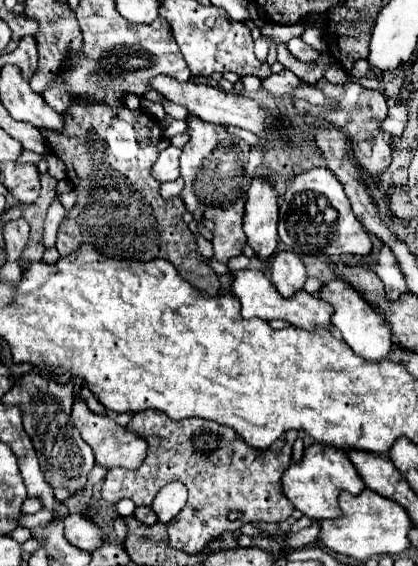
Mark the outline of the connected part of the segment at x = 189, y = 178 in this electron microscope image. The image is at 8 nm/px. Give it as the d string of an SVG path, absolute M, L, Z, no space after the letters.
M187 115L187 135L189 141L181 153L181 177L185 179L185 187L181 191L181 199L187 211L195 211L199 207L221 205L227 201L237 201L243 197L245 183L249 187L251 179L245 175L245 163L249 155L249 145L227 131L225 125L215 125L201 121L199 117Z

